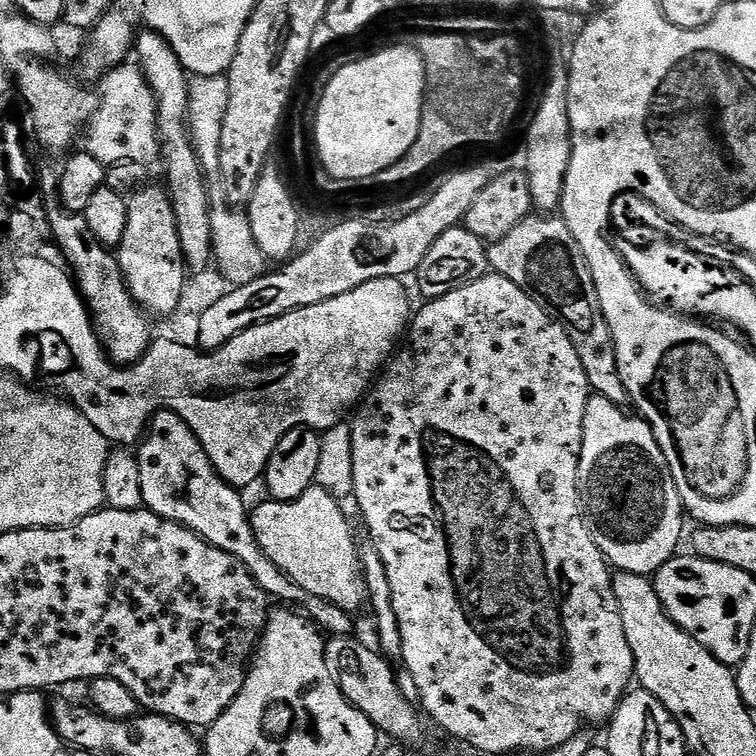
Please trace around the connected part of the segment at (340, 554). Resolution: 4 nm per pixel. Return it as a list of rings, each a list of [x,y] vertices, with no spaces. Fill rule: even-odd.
[[[311,486],[301,494],[297,500],[278,502],[271,498],[265,499],[265,504],[260,504],[250,512],[254,538],[258,546],[286,573],[291,580],[298,582],[302,590],[310,590],[310,594],[318,594],[318,598],[326,598],[326,602],[334,602],[334,606],[342,606],[342,610],[353,614],[365,603],[368,587],[364,584],[364,571],[360,568],[360,556],[356,553],[357,537],[352,536],[352,528],[340,509],[341,501],[331,496],[327,490]]]

